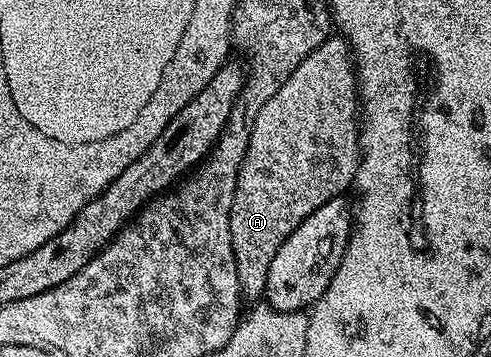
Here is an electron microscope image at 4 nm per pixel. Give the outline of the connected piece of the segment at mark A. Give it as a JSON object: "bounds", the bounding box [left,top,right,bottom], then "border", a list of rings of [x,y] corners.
{"bounds":[229,36,361,299],"border":[[[330,36],[301,61],[299,68],[287,76],[287,84],[283,84],[283,88],[259,108],[259,116],[255,116],[247,152],[243,164],[239,164],[229,213],[235,276],[239,276],[242,299],[260,299],[264,295],[271,260],[275,260],[275,252],[279,252],[283,240],[287,240],[287,236],[291,236],[291,232],[295,232],[315,208],[344,195],[344,190],[354,185],[361,151],[359,75],[353,65],[348,41],[340,36]]]}

